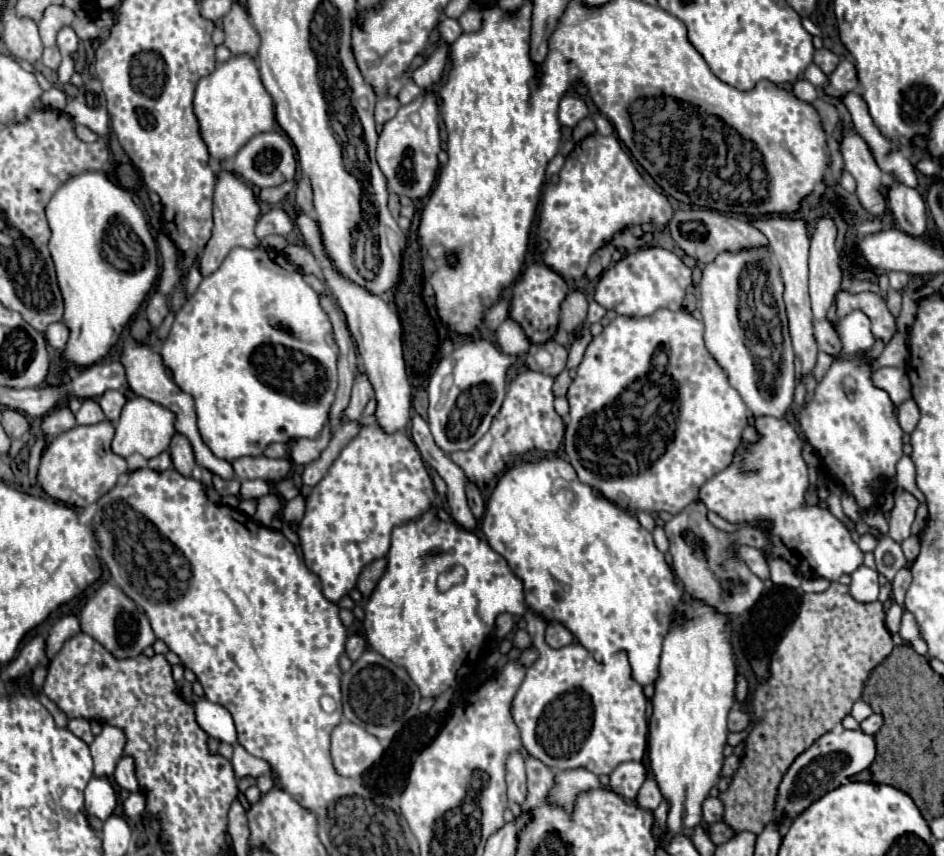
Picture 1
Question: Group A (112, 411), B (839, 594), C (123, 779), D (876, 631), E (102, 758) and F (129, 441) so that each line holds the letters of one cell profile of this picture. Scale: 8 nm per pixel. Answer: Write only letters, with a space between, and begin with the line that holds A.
A
B D
C
E
F

